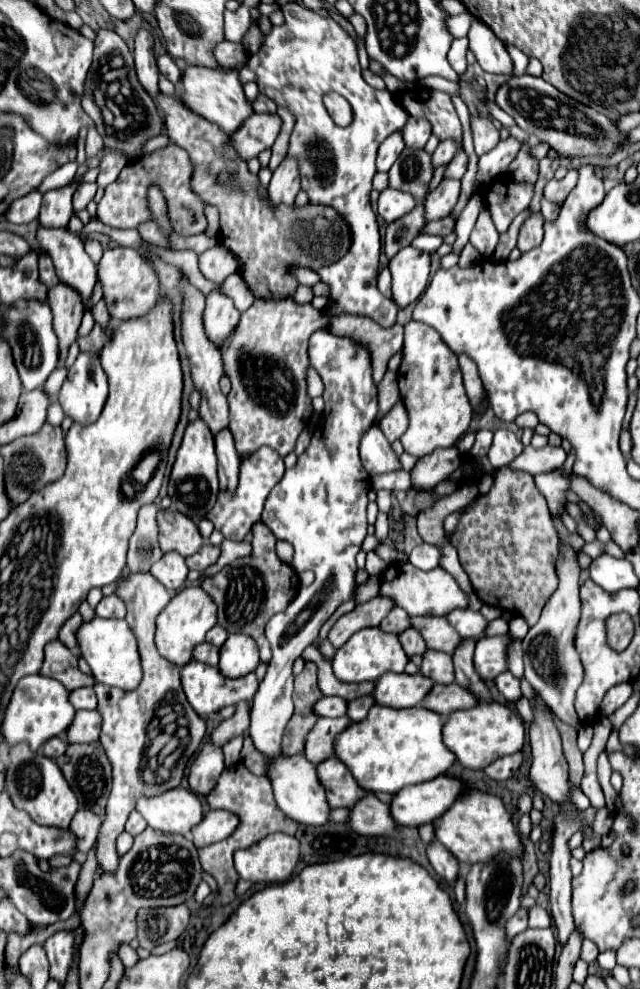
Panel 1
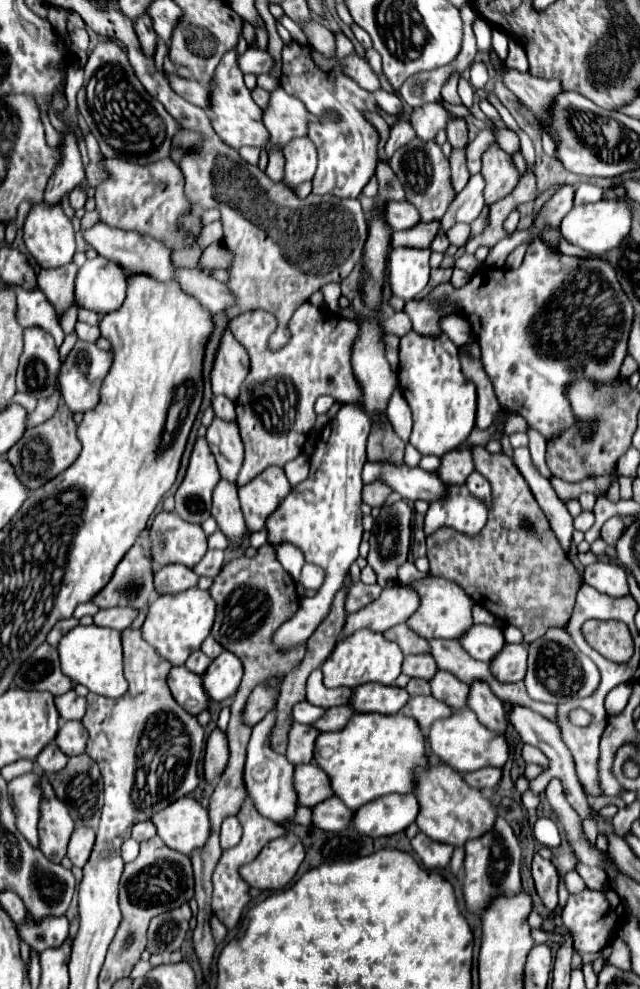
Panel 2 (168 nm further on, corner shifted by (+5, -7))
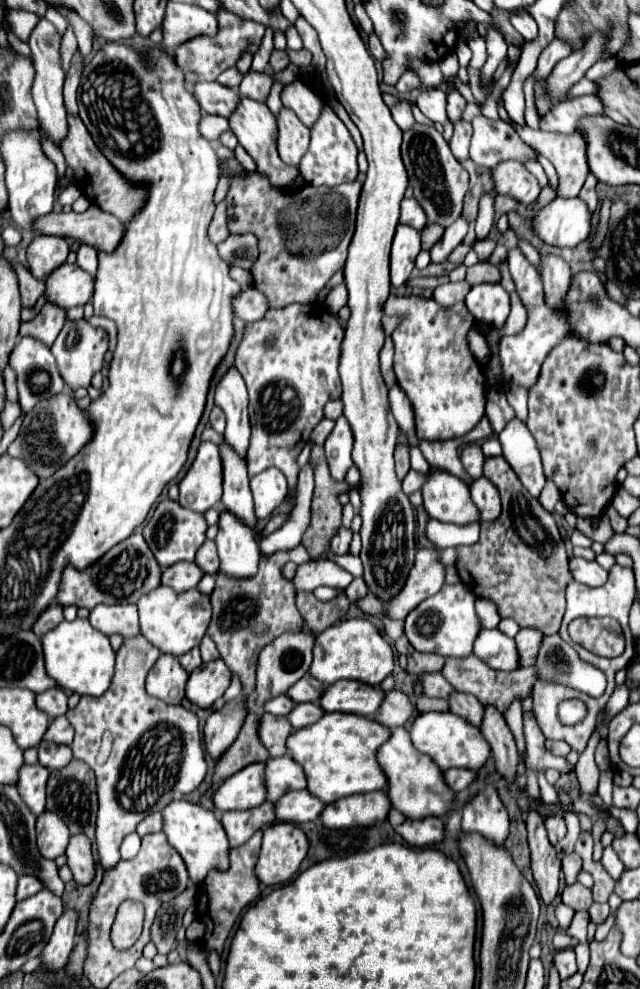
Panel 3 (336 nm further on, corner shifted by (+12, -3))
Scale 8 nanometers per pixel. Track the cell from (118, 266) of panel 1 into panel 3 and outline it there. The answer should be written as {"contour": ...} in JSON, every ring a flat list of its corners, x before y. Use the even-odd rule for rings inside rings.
{"contour":[[63,264,47,278,45,294,65,310,85,306,93,296,93,278,77,264]]}

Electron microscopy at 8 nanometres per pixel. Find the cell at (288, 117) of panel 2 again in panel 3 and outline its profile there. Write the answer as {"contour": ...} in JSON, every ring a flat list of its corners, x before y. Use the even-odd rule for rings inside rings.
{"contour":[[301,80,291,82,289,86,283,88,281,92,281,102,285,108,293,110,297,114,297,118,305,124,305,126,313,126,315,120,321,114,321,98]]}

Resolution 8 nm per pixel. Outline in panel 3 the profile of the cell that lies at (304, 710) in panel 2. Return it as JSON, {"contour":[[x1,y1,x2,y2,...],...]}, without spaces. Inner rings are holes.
{"contour":[[287,694,277,696,265,704,265,712,275,714,275,716,287,716,291,712,291,708,295,708,295,702]]}

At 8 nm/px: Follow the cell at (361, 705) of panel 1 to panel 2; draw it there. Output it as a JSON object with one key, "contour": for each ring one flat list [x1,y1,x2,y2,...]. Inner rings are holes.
{"contour":[[346,704,346,706,336,706,336,708,328,708,324,712,324,716,320,720,316,720,312,726,320,732,336,732,338,728,344,728,346,718,350,718,354,714,354,710]]}

